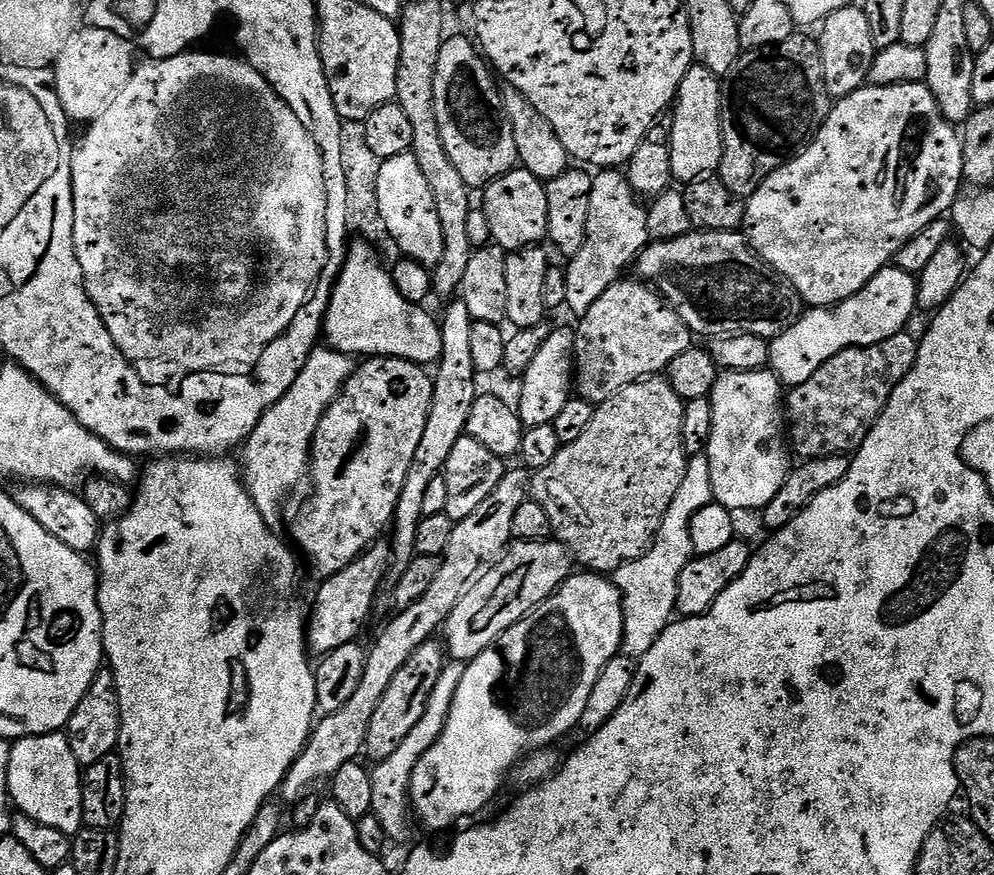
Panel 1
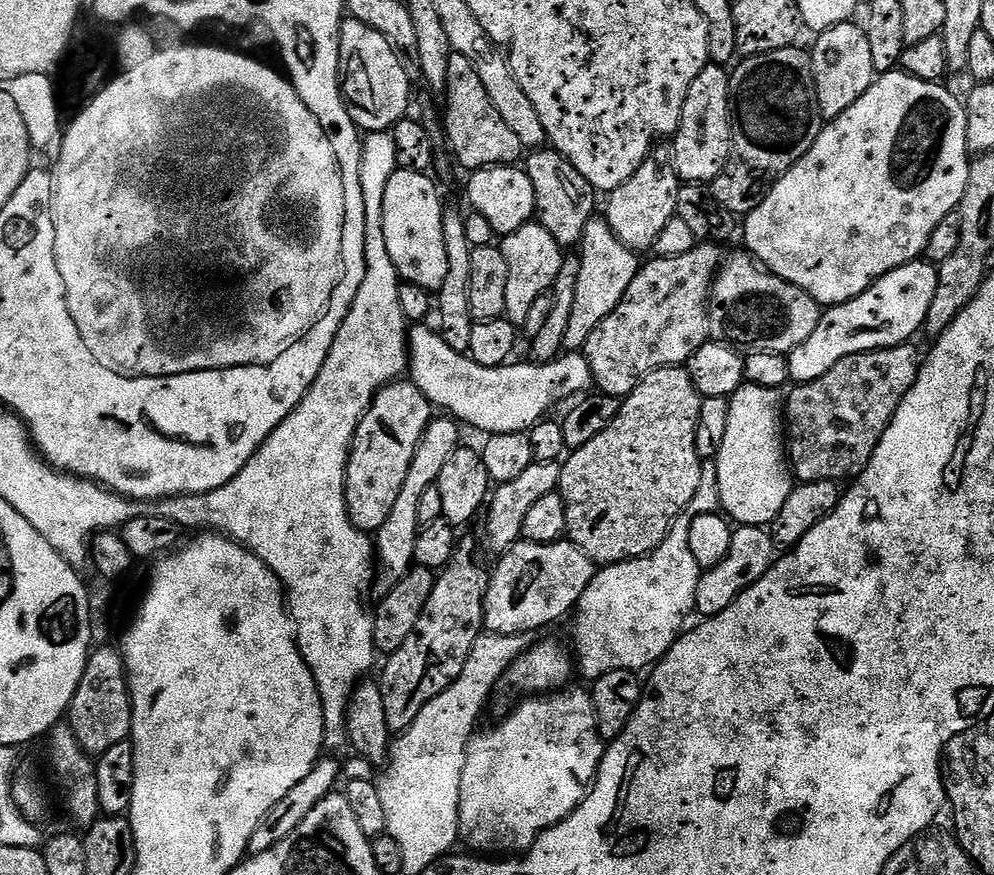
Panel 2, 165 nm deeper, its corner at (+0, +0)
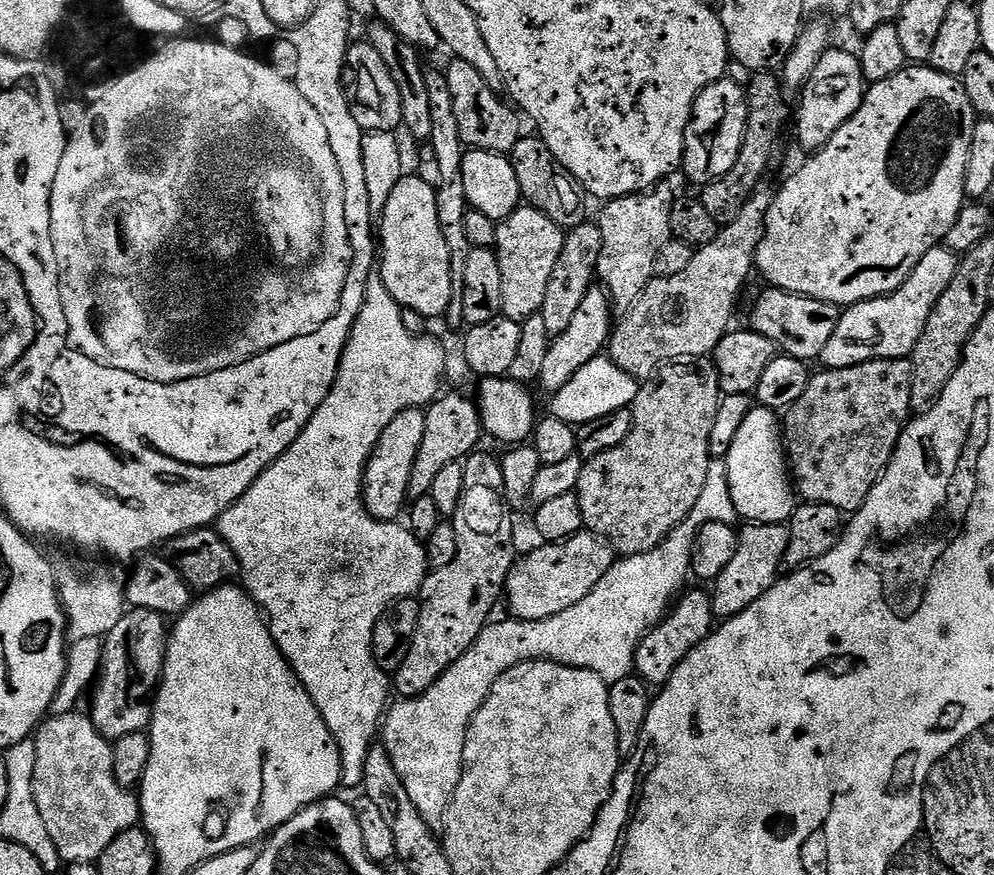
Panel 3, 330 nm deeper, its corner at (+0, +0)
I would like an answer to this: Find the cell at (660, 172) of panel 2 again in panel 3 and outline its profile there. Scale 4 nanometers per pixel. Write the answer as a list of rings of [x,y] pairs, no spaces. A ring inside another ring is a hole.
[[[661,182],[644,192],[607,201],[603,205],[604,213],[598,217],[602,230],[602,254],[598,258],[596,278],[617,313],[629,312],[634,302],[638,302],[642,290],[646,290],[646,286],[656,276],[654,258],[658,258],[658,250],[662,250],[662,246],[672,239],[670,210],[674,193],[670,185]]]

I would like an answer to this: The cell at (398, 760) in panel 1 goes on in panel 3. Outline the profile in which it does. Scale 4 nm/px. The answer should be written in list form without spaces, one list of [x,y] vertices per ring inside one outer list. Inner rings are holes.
[[[713,458],[708,461],[706,482],[702,485],[702,494],[698,494],[698,502],[694,502],[694,510],[686,514],[683,522],[660,545],[644,554],[617,559],[610,566],[610,570],[602,574],[602,582],[598,582],[598,586],[594,586],[594,590],[590,590],[590,594],[586,594],[582,602],[562,610],[562,614],[554,614],[554,618],[507,618],[508,620],[500,620],[497,624],[496,621],[488,623],[482,634],[478,634],[474,646],[470,646],[470,650],[466,650],[466,654],[462,654],[462,658],[458,658],[458,662],[454,662],[454,666],[450,666],[450,670],[446,670],[446,674],[442,674],[442,678],[438,678],[438,682],[430,686],[430,690],[420,696],[397,699],[387,709],[382,721],[382,746],[390,754],[394,770],[398,770],[398,778],[402,778],[402,786],[406,786],[406,791],[410,794],[410,802],[418,806],[418,814],[422,814],[424,821],[433,830],[443,825],[444,818],[448,815],[448,804],[452,801],[464,769],[464,747],[470,722],[474,714],[478,714],[482,702],[486,702],[491,694],[494,682],[498,682],[498,678],[502,678],[506,670],[531,660],[549,660],[578,670],[590,670],[609,686],[633,675],[640,640],[668,613],[677,597],[685,591],[684,583],[690,580],[692,551],[698,530],[702,530],[702,526],[710,522],[735,525],[737,520],[734,498],[730,498],[727,459]]]

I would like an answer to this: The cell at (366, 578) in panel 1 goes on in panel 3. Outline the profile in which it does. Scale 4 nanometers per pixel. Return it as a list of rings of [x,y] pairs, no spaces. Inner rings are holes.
[[[452,392],[441,395],[428,405],[424,417],[426,418],[426,435],[422,437],[422,446],[418,450],[418,458],[414,458],[414,470],[410,474],[408,487],[409,501],[417,500],[431,493],[434,478],[445,466],[461,463],[465,458],[477,451],[476,444],[482,437],[480,423],[480,406],[475,399],[459,396]]]

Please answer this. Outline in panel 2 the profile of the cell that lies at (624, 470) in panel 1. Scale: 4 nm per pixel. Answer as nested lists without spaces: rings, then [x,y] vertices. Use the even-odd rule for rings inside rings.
[[[687,367],[654,370],[629,396],[623,397],[614,422],[610,422],[602,434],[567,453],[560,470],[558,489],[566,504],[566,536],[590,557],[593,564],[618,564],[653,552],[668,537],[669,528],[690,498],[698,494],[702,461],[696,453],[694,434],[698,430],[701,399]]]

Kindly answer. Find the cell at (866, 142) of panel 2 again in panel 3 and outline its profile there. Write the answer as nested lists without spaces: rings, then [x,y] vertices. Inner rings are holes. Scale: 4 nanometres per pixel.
[[[905,66],[898,74],[894,74],[894,78],[886,78],[886,82],[871,85],[864,93],[860,109],[840,127],[838,134],[834,134],[834,138],[830,138],[830,142],[826,142],[826,146],[820,151],[811,153],[807,157],[808,161],[780,189],[775,189],[772,205],[766,214],[764,237],[756,251],[755,271],[761,272],[773,288],[837,306],[851,306],[863,300],[889,296],[891,292],[901,288],[908,281],[914,266],[918,266],[918,262],[926,258],[931,248],[944,241],[950,226],[954,226],[954,218],[958,218],[960,209],[966,203],[964,179],[970,158],[970,138],[974,138],[977,119],[974,106],[970,98],[966,98],[966,90],[959,79],[937,72],[931,66]]]

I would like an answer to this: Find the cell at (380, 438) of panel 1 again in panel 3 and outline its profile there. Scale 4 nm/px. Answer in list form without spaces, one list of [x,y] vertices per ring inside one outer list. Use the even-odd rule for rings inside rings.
[[[423,408],[402,410],[402,414],[382,430],[382,438],[378,438],[378,446],[368,459],[364,471],[364,505],[376,520],[399,521],[409,503],[410,474],[414,470],[414,458],[418,458],[422,446],[422,437],[426,435],[424,413]]]

